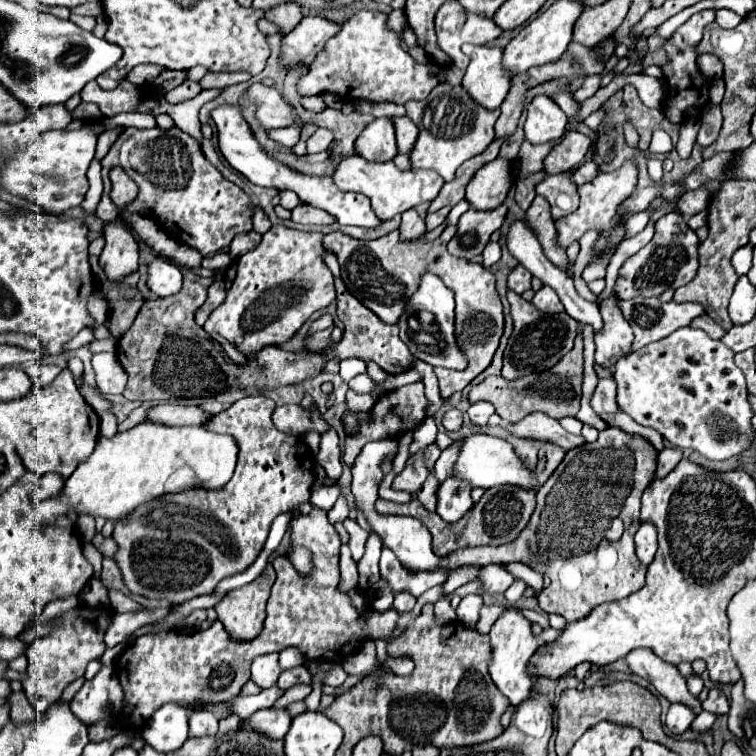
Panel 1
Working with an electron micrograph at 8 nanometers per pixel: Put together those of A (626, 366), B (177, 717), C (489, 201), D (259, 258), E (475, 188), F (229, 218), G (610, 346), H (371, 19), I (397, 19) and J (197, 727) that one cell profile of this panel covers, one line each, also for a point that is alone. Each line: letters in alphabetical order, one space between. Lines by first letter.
A
B
C E
D
F
G
H
I
J

